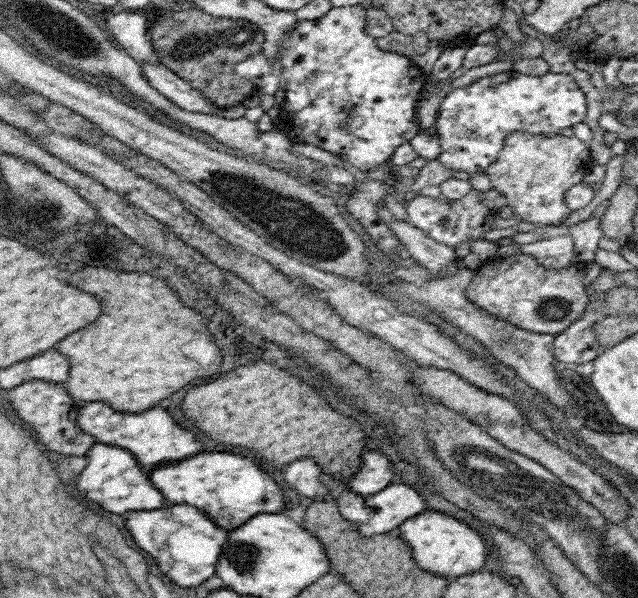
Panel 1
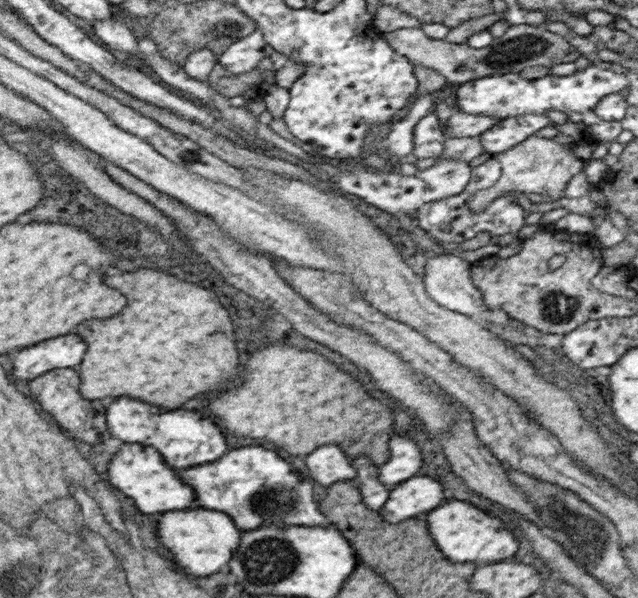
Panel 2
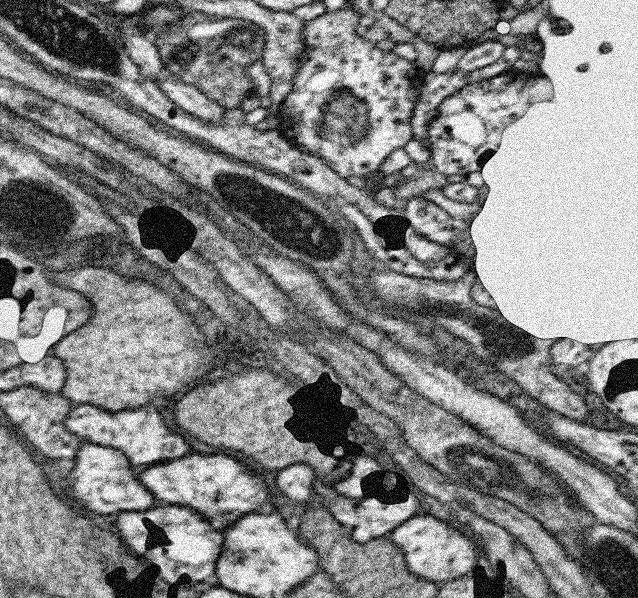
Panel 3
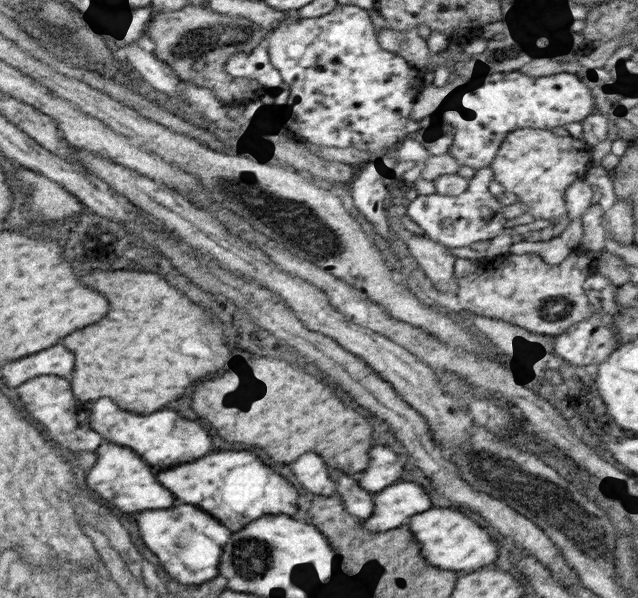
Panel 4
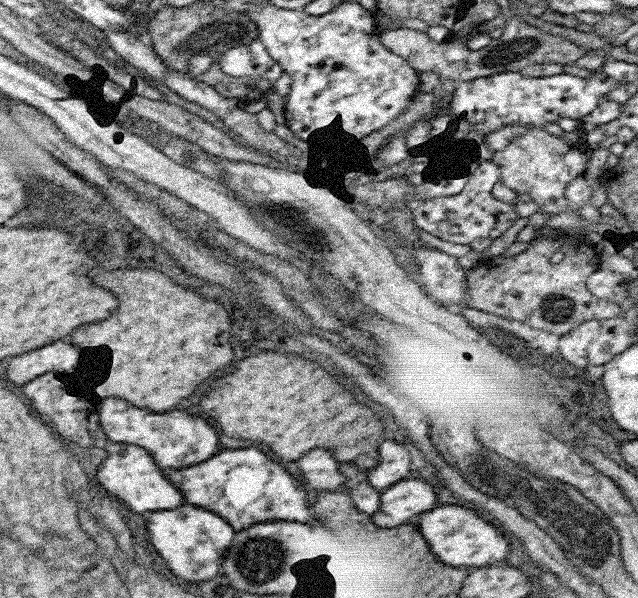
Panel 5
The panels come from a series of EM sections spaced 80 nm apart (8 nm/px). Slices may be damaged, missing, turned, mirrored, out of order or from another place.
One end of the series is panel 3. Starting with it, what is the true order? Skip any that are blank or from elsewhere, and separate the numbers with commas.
3, 1, 4, 5, 2

